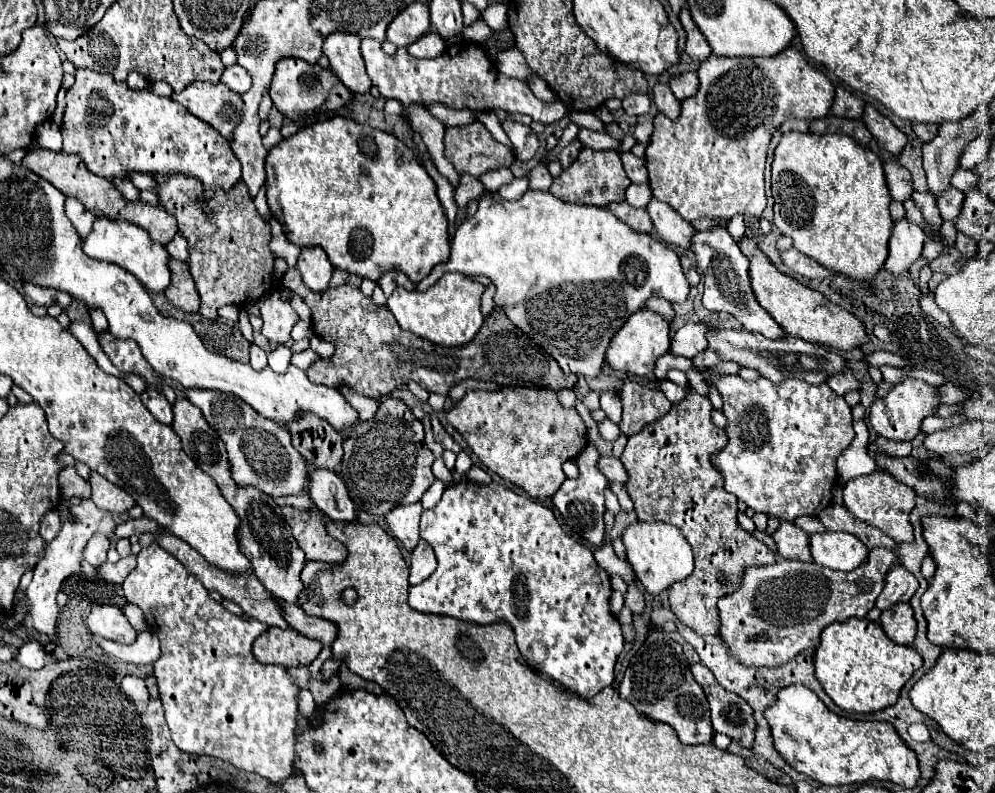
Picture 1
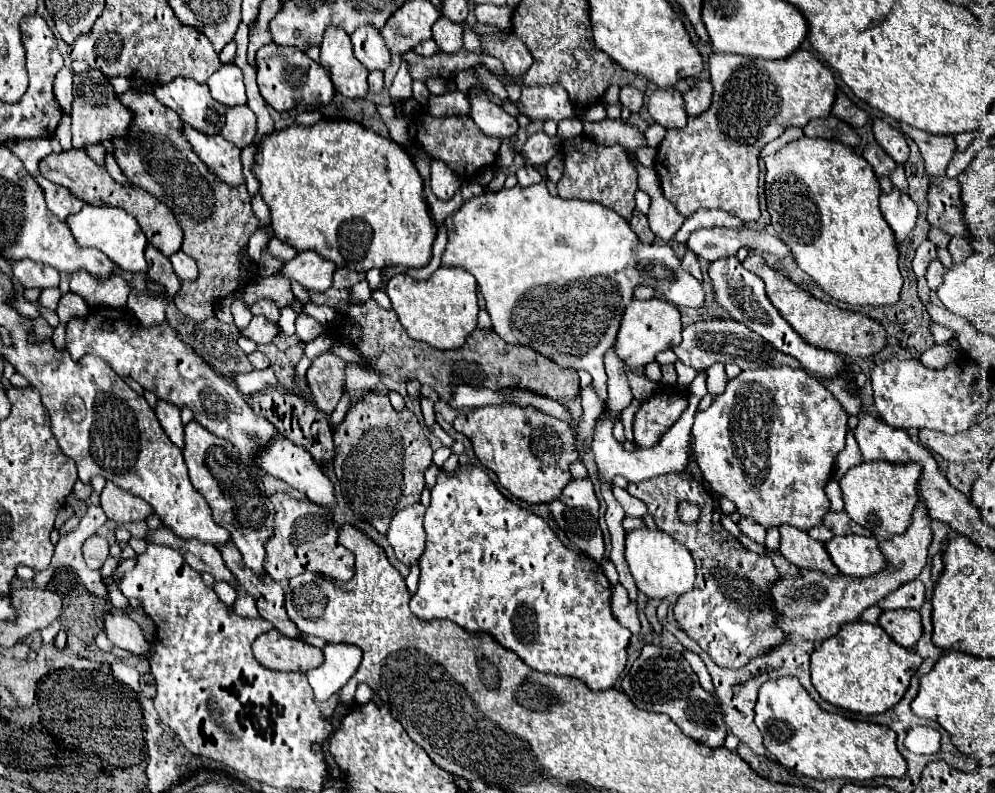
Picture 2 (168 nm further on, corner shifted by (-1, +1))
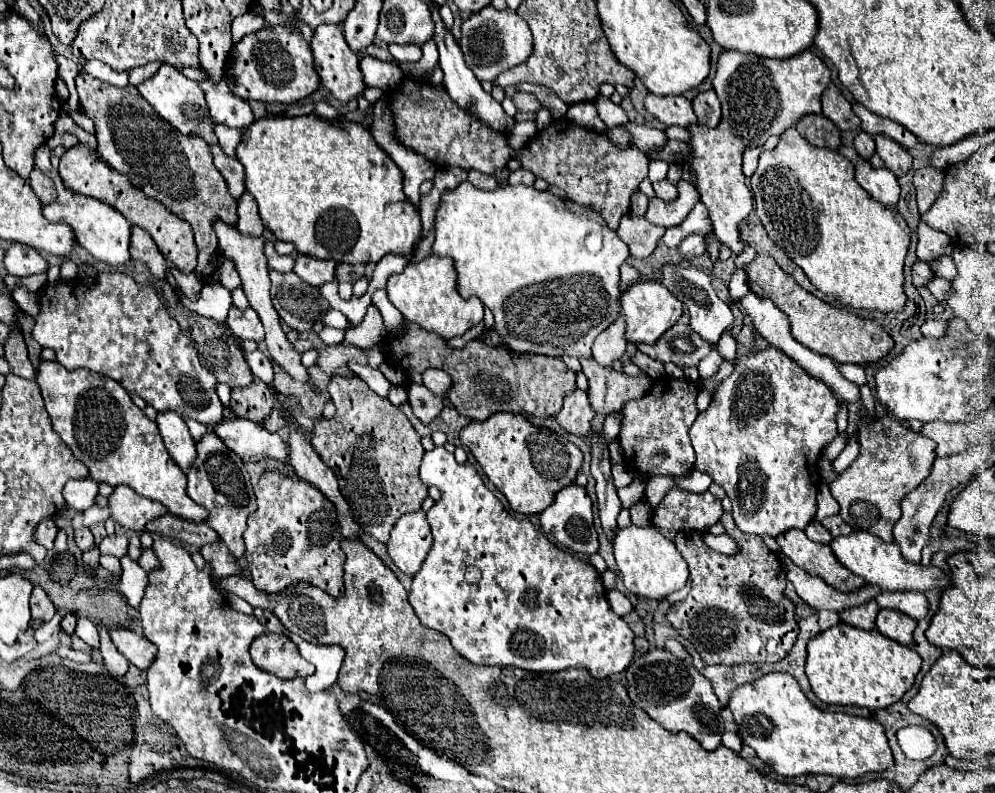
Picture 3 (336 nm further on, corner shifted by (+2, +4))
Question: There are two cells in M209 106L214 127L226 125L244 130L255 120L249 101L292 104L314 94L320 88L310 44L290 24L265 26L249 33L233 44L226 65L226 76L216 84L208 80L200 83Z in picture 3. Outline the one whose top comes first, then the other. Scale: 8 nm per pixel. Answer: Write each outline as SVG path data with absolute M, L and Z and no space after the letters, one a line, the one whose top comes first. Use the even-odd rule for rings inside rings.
M290 24L265 26L233 44L226 65L233 95L249 101L292 104L314 94L320 88L310 44Z
M224 76L216 84L208 80L200 83L209 106L209 116L214 127L226 125L244 130L255 120L249 102L241 99L229 90L230 79Z

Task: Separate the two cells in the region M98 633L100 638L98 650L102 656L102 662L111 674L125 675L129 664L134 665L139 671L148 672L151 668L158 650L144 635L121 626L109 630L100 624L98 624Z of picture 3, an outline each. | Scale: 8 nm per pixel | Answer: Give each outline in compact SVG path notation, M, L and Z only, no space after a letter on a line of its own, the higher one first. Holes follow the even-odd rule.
M98 624L98 633L100 638L100 646L98 650L102 656L102 662L113 675L123 676L129 669L129 662L117 652L115 644L112 643L110 630L103 625Z
M121 626L110 629L110 636L117 652L121 653L127 662L139 671L148 672L158 651L152 641L135 633L133 629Z

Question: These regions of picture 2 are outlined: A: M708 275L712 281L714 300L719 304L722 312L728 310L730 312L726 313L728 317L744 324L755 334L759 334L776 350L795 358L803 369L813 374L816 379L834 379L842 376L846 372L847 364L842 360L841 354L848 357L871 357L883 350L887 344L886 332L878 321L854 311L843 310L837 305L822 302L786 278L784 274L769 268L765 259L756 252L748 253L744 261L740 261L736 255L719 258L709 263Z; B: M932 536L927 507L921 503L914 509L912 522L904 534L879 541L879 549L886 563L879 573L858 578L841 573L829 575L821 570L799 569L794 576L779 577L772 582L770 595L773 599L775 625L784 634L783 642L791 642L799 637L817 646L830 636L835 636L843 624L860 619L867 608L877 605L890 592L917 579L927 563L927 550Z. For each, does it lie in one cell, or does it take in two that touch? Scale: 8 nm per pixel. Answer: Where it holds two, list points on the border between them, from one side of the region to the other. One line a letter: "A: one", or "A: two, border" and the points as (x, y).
A: two, border (742, 261), (741, 264), (763, 282), (765, 295), (777, 312), (806, 341), (839, 355)
B: one

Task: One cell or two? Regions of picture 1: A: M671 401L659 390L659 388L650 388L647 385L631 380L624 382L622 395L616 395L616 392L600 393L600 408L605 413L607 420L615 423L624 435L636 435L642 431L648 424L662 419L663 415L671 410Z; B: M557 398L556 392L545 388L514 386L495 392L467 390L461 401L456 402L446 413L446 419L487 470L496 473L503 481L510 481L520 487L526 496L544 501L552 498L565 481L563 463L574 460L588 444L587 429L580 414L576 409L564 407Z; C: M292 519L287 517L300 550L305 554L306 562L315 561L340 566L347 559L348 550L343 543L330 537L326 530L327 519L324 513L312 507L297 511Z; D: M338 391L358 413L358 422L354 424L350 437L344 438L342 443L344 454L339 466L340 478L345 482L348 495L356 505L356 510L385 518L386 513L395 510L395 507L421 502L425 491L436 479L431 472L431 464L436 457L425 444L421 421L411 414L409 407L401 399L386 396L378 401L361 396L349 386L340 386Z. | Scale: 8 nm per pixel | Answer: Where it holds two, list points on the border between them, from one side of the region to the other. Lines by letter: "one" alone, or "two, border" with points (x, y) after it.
A: two, border (620, 396), (621, 420), (618, 426)
B: one
C: one
D: two, border (379, 401), (374, 415), (367, 420), (358, 422)

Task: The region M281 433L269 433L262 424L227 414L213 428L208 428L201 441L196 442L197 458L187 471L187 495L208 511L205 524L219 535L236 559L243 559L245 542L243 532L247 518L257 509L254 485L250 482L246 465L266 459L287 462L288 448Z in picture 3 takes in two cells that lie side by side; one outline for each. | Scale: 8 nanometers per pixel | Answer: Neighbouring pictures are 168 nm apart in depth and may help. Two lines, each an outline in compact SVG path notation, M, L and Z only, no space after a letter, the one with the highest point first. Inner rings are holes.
M227 414L212 428L213 434L223 440L225 447L235 452L244 464L266 459L287 462L288 448L281 433L269 433L262 424Z
M208 428L201 441L196 442L197 458L187 471L187 495L193 502L208 511L205 524L219 535L219 540L227 546L236 559L243 559L245 542L243 532L247 518L257 509L254 485L250 482L244 461L239 455L225 447L223 440Z

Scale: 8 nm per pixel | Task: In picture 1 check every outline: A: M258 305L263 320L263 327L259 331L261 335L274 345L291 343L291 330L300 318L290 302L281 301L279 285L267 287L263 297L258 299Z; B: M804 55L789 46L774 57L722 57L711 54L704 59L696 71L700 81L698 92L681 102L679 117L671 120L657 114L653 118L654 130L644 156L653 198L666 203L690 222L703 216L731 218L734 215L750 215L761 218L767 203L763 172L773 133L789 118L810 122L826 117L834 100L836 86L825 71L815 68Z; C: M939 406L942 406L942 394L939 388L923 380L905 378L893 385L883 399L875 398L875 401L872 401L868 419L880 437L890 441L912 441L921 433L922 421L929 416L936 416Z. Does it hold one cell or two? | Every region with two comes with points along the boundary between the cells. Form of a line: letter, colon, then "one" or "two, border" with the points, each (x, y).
A: one
B: one
C: one

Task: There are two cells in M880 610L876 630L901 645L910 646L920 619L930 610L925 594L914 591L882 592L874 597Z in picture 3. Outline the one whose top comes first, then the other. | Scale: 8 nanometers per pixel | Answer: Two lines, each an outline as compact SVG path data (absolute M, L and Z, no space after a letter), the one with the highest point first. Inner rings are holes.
M914 591L882 592L874 597L879 608L888 608L901 611L917 622L924 619L930 610L925 594Z
M880 608L876 617L876 630L885 637L901 645L910 646L913 641L913 632L918 622L895 609Z

